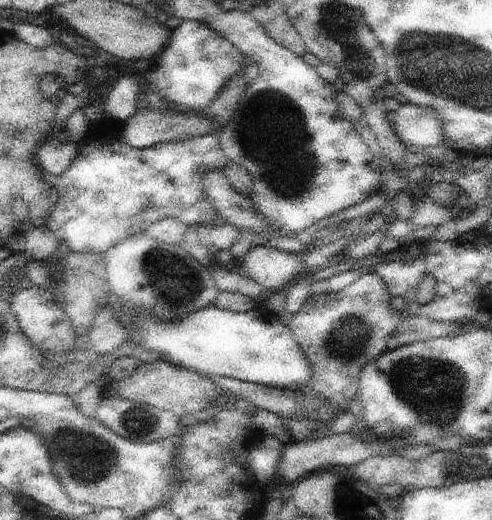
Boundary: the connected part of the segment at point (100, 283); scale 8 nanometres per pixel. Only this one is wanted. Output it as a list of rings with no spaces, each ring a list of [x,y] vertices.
[[[71,252],[64,260],[66,264],[64,264],[64,282],[62,282],[62,286],[58,286],[54,290],[52,290],[52,286],[45,288],[52,294],[52,298],[55,298],[56,302],[60,302],[61,310],[64,310],[74,332],[81,339],[88,336],[92,328],[92,320],[96,318],[96,314],[106,304],[106,298],[108,298],[108,292],[110,292],[108,282],[106,282],[107,267],[105,258],[105,254],[101,253]]]

